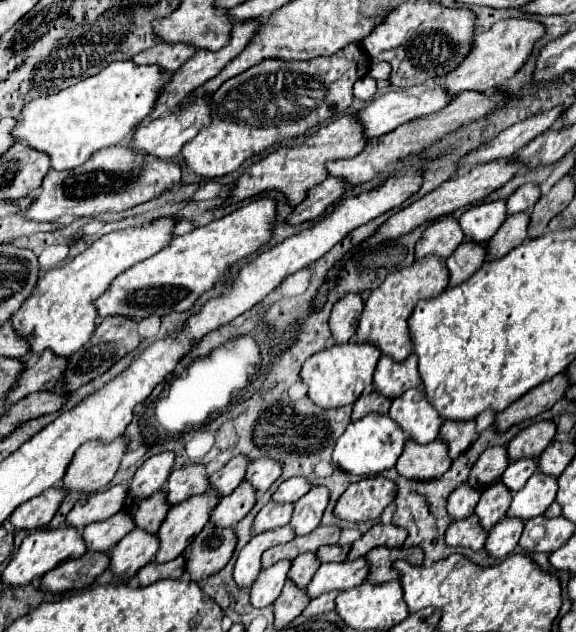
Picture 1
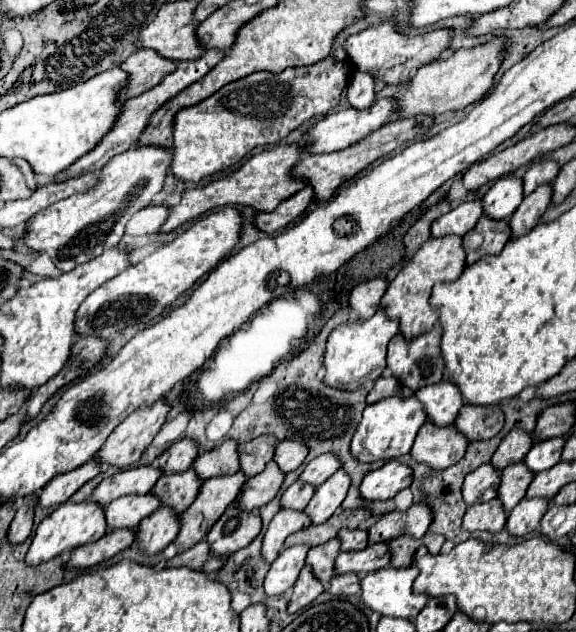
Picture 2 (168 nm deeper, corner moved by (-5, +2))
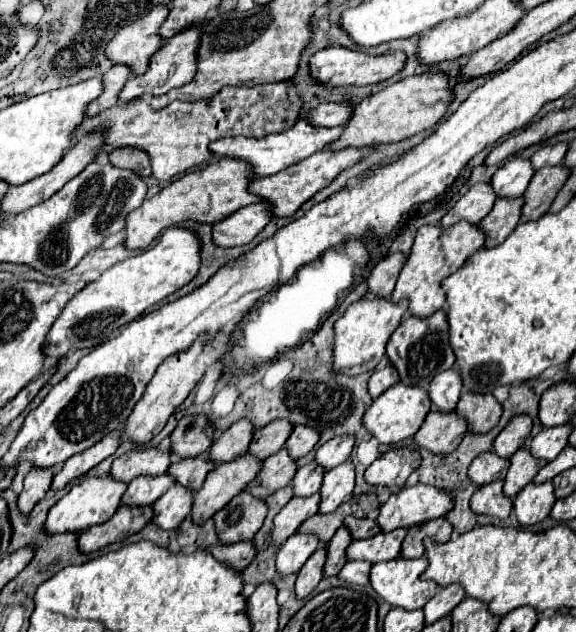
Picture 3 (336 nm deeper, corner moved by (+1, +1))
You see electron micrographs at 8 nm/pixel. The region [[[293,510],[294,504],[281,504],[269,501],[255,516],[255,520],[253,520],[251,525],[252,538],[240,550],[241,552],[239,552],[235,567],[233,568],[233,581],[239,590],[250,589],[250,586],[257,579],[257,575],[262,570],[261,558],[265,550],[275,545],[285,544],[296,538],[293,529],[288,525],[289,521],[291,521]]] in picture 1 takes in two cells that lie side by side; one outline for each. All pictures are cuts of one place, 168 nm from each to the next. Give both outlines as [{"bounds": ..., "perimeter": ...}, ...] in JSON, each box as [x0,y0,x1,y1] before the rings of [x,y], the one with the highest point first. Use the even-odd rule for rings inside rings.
[{"bounds":[251,501,294,535],"perimeter":[[[269,501],[255,516],[255,520],[253,520],[251,525],[252,535],[288,526],[293,510],[294,504],[281,504]]]},{"bounds":[232,525,296,590],"perimeter":[[[289,525],[252,535],[249,543],[240,550],[233,568],[232,577],[237,588],[239,590],[250,589],[262,570],[261,558],[265,550],[275,545],[290,542],[293,538],[296,536]]]}]

